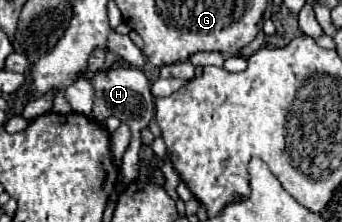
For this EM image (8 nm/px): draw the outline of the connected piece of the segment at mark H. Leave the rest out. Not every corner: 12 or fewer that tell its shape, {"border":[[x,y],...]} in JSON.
{"border":[[134,67],[100,69],[90,119],[132,131],[122,177],[138,177],[140,133],[154,117],[150,83]]}

